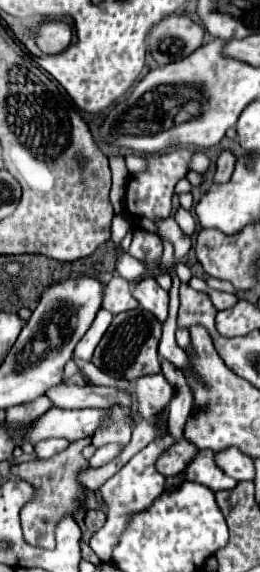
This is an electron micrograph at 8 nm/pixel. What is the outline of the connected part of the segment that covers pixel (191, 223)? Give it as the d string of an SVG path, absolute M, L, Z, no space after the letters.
M178 209L176 211L176 215L174 215L174 219L176 219L176 223L180 225L180 229L188 235L188 237L192 237L194 233L196 233L196 219L192 217L192 213L190 211L186 211L186 209Z

